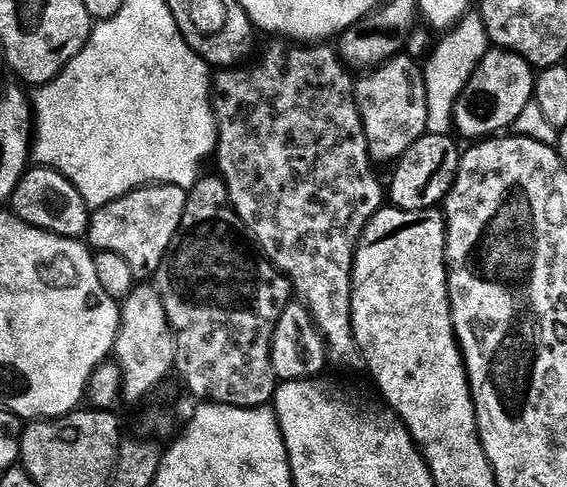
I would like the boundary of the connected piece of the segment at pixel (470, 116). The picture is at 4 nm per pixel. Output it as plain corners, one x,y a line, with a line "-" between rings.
500,48
490,49
452,111
458,134
466,142
478,142
506,131
503,129
513,125
532,103
536,79
534,67
525,58

